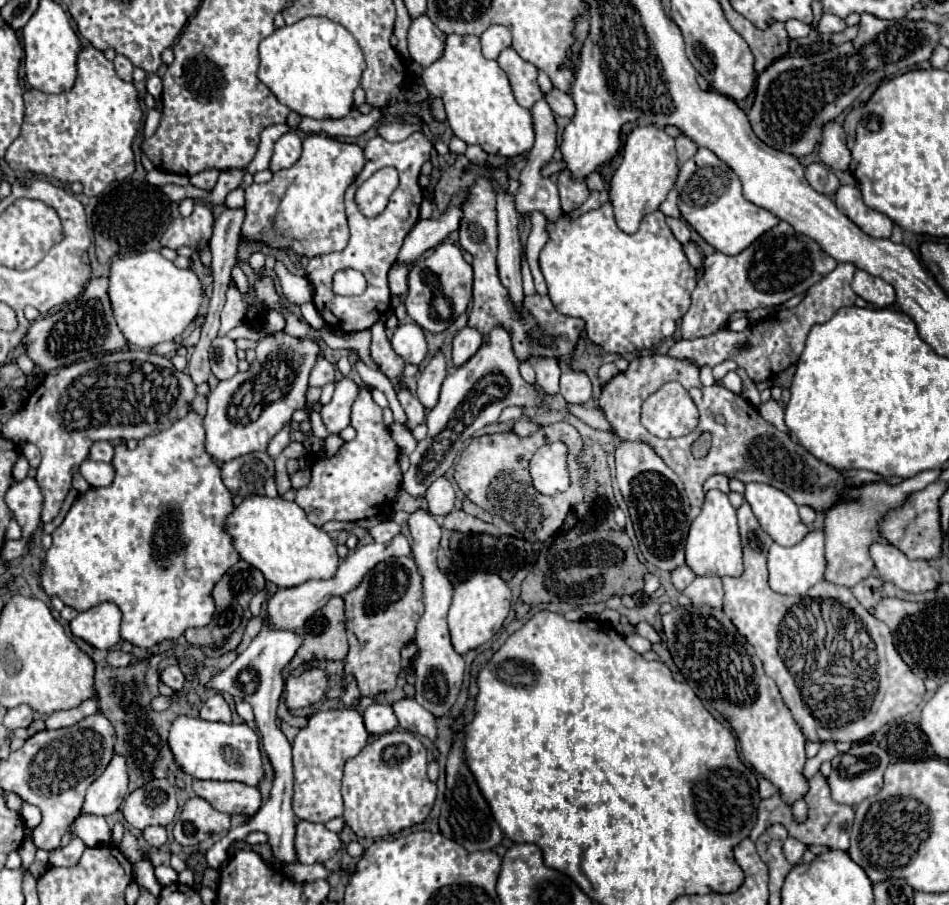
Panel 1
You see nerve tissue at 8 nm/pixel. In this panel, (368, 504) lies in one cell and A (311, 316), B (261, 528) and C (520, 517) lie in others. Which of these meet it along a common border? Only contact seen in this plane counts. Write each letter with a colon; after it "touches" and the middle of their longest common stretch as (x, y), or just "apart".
A: apart
B: touches (306, 515)
C: apart

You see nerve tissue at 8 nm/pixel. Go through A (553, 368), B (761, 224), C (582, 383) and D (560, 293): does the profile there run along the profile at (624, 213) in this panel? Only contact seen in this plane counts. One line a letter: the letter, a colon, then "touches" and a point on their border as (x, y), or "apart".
A: apart
B: touches (677, 175)
C: apart
D: touches (618, 225)

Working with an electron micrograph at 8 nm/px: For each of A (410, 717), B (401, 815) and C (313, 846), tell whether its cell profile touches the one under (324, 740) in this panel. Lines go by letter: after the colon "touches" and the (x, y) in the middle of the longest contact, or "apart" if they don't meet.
A: apart
B: touches (342, 777)
C: touches (311, 821)

